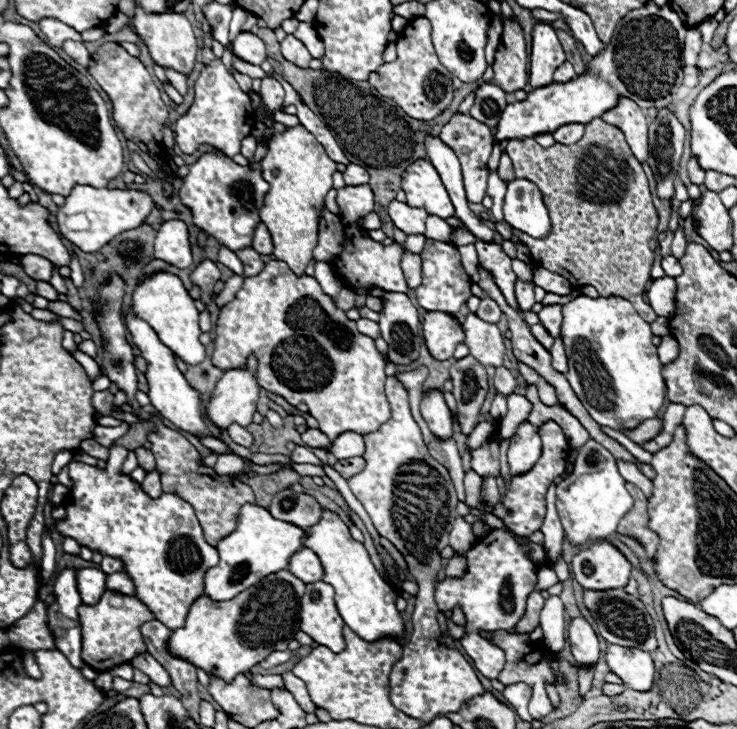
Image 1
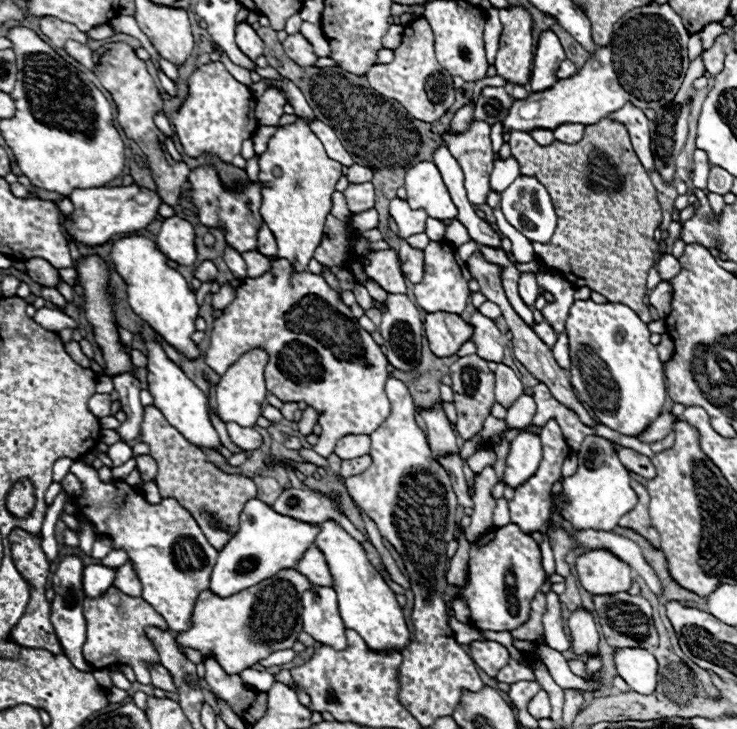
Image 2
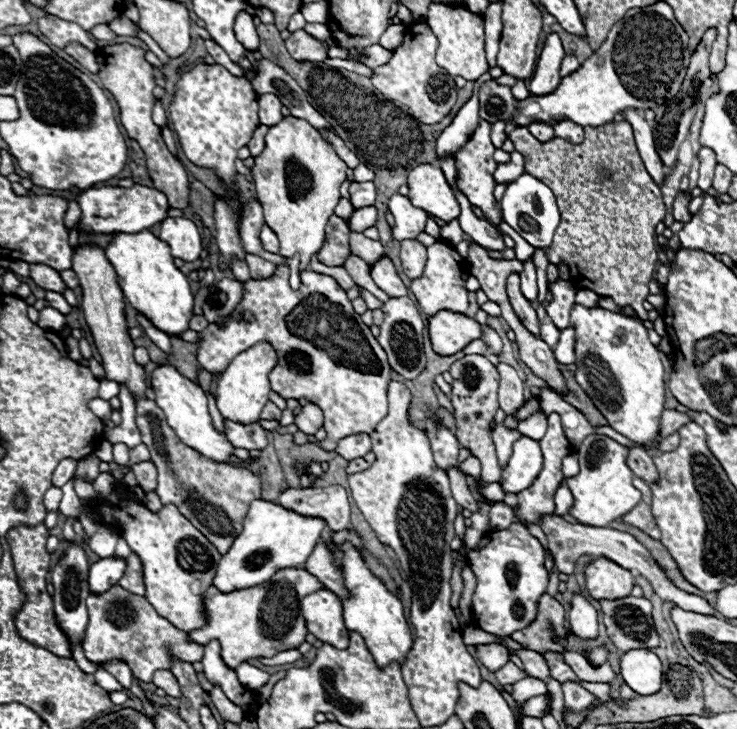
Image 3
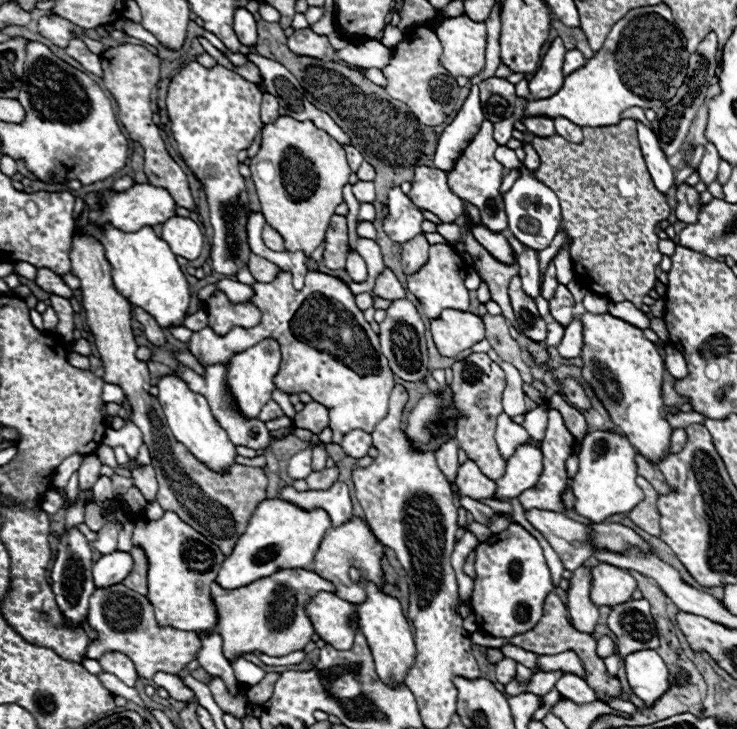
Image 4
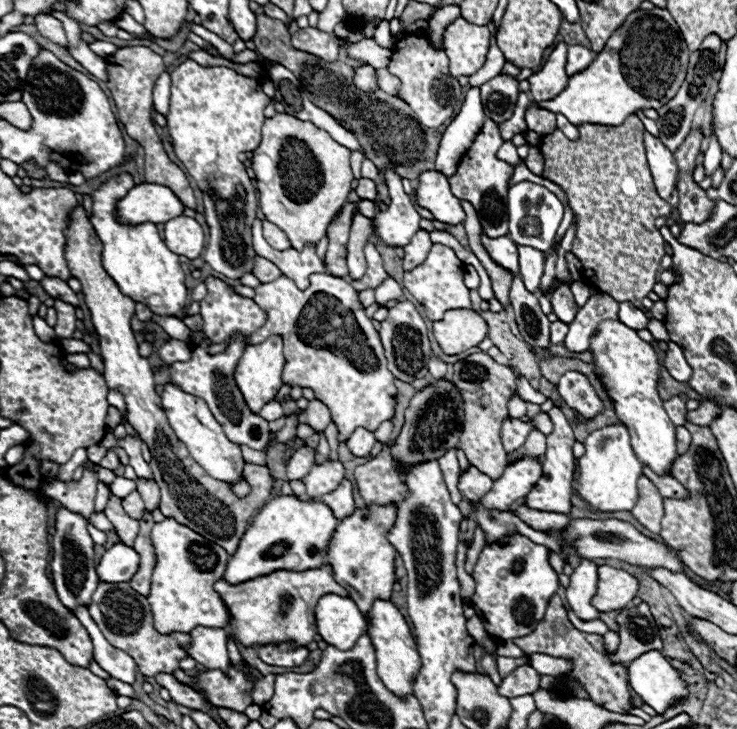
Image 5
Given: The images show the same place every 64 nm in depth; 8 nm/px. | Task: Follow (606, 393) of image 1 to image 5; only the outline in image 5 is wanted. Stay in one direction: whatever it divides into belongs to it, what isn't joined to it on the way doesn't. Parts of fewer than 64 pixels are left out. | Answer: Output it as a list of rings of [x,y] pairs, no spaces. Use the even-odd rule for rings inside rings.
[[[602,322],[598,334],[592,338],[590,350],[594,352],[596,372],[600,374],[618,418],[628,424],[630,444],[634,454],[644,466],[650,466],[658,476],[668,474],[678,456],[676,452],[676,426],[662,408],[662,398],[658,396],[658,372],[660,364],[648,342],[638,338],[636,330],[624,326],[622,322]]]

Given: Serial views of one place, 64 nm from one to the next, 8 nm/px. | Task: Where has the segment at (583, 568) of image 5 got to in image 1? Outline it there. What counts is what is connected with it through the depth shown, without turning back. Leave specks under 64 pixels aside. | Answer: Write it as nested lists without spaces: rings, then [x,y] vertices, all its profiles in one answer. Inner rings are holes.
[[[576,616],[570,620],[568,644],[570,644],[574,658],[580,662],[580,666],[598,662],[598,656],[600,656],[598,634],[594,632],[594,628],[590,626],[590,622],[584,616]]]

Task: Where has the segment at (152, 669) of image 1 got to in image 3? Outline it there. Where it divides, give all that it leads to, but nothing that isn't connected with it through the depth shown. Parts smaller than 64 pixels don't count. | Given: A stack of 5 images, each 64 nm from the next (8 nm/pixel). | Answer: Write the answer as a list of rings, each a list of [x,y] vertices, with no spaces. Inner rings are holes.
[[[156,670],[152,682],[154,682],[158,688],[162,688],[168,696],[174,696],[174,698],[180,698],[180,696],[182,696],[180,684],[176,682],[176,678],[174,678],[174,674],[172,674],[170,670]]]

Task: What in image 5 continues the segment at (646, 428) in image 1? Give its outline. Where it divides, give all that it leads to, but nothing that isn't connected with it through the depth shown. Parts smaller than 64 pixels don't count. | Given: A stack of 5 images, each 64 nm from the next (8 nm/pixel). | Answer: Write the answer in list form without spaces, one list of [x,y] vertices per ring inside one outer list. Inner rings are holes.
[[[702,402],[698,410],[692,410],[688,414],[688,420],[698,426],[710,426],[718,416],[720,416],[720,408],[714,402]]]

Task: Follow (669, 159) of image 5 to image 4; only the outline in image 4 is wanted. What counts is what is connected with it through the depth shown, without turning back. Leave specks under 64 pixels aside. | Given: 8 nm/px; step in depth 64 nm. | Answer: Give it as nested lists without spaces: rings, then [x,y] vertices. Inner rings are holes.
[[[638,122],[638,140],[642,146],[642,154],[648,166],[648,172],[654,180],[654,186],[666,194],[674,184],[674,166],[670,166],[668,156],[660,148],[660,142],[652,130],[648,130],[644,124]]]

